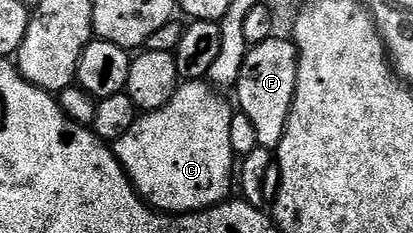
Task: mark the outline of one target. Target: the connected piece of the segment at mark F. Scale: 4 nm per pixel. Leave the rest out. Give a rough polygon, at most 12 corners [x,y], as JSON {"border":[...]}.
{"border":[[252,46],[236,108],[276,150],[297,94],[297,46]]}

